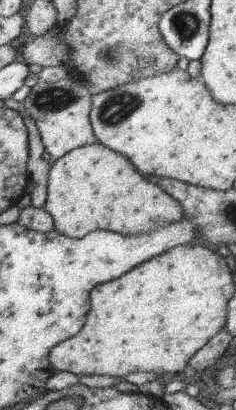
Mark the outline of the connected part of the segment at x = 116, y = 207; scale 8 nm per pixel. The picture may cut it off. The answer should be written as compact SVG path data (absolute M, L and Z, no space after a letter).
M97 142L75 148L50 164L43 208L53 218L55 230L71 238L99 228L131 236L185 218L183 208L153 182L143 182L125 156Z

